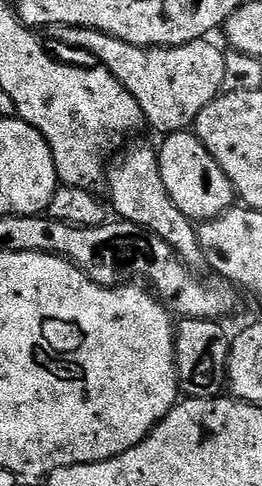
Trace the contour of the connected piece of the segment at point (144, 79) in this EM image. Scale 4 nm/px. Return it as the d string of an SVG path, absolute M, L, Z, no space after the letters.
M58 28L54 36L60 44L89 52L99 67L114 74L114 78L118 78L118 82L122 82L142 106L147 127L157 128L160 134L191 129L198 114L221 95L224 86L225 49L211 44L208 38L173 48L143 48L89 28Z

